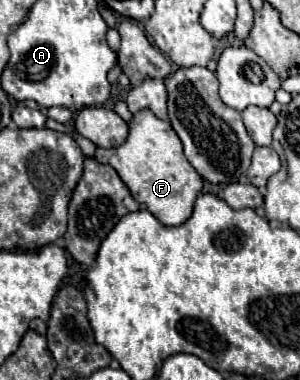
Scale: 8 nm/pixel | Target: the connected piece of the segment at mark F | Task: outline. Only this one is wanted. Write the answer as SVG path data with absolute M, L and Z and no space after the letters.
M151 111L135 113L127 141L113 149L97 149L95 159L111 165L141 207L151 211L163 225L183 225L191 217L203 179L185 159L183 143L169 121L157 119Z

